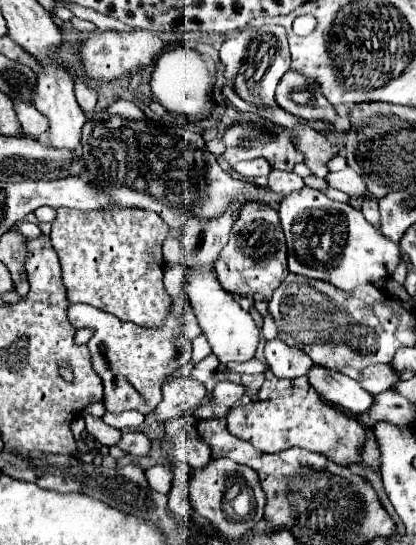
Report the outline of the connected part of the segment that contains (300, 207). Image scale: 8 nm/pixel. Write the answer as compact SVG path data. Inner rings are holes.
M302 188L284 196L278 204L280 224L288 246L288 270L306 278L330 282L342 290L352 290L360 284L370 284L388 278L398 260L398 244L386 240L372 224L366 222L360 210L330 200L324 192ZM308 226L316 226L308 234Z

